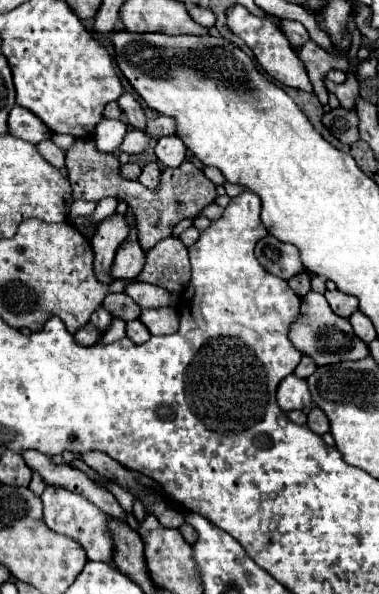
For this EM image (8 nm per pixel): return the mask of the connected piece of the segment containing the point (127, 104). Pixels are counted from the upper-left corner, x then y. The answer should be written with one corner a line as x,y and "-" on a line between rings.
122,92
116,102
120,104
120,108
122,108
124,116
128,118
128,122
130,122
134,128
144,130
144,126
146,126
146,116
144,116
144,110
142,110
142,106
138,104
138,100
136,100
130,92

